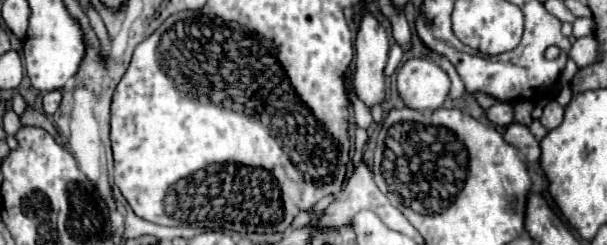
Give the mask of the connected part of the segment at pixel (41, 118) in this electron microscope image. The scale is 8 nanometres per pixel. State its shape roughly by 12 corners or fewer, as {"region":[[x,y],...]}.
{"region":[[28,109],[22,123],[52,133],[58,145],[66,147],[56,127],[44,113]]}

